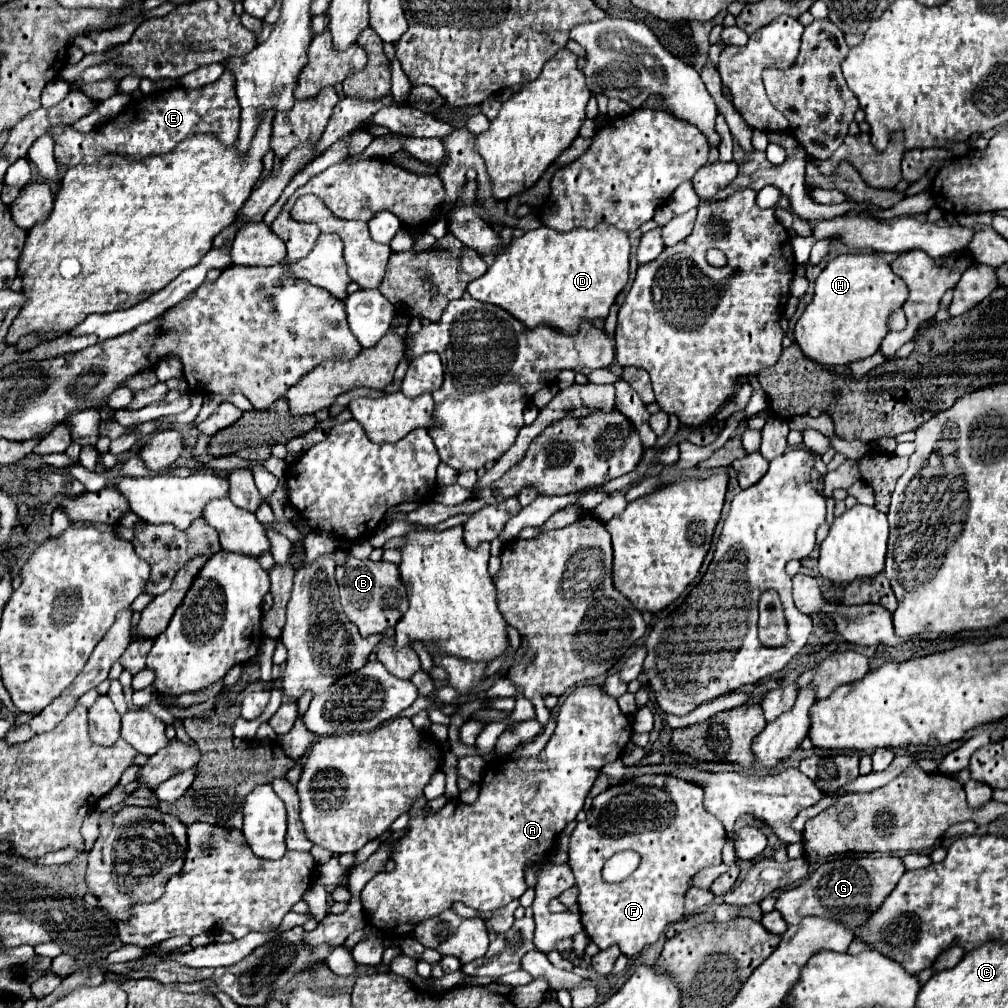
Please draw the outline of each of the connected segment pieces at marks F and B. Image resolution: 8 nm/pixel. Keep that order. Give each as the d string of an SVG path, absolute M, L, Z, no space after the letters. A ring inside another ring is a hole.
M664 772L644 774L598 794L586 820L578 822L570 838L568 866L580 888L578 904L584 932L600 950L616 944L622 954L634 956L644 946L654 944L672 922L684 918L684 896L692 878L702 868L722 862L726 830L716 816L704 810L702 796L704 790L688 780ZM646 812L656 816L646 818ZM622 850L638 852L640 864L626 880L610 884L602 878L602 866Z
M348 552L348 564L336 568L336 582L340 586L340 600L344 614L352 620L362 636L370 634L386 634L408 610L408 596L406 586L400 578L398 566L390 562L372 562L372 560L358 560Z

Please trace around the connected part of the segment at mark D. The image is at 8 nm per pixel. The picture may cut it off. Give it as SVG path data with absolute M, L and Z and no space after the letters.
M598 224L592 230L576 228L572 232L558 232L548 226L526 232L522 238L514 238L506 252L496 256L496 262L488 272L468 284L468 294L480 302L494 304L510 312L530 330L540 324L556 328L562 334L574 334L582 322L606 318L616 296L629 280L630 240L626 232L620 232L612 224Z

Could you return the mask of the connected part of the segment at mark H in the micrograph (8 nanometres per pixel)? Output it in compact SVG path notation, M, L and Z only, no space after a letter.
M842 254L828 260L814 284L814 298L794 326L794 342L802 354L818 366L846 366L876 354L882 338L888 334L888 318L908 300L906 282L876 254Z

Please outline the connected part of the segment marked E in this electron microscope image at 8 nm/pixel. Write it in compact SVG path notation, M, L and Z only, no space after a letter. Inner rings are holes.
M224 72L216 82L188 90L188 88L170 88L152 94L142 94L140 100L130 100L130 104L118 116L108 122L98 124L92 132L82 134L72 126L52 126L48 132L54 138L54 158L60 166L78 166L78 164L96 164L106 154L120 154L132 160L144 160L148 156L168 154L182 140L194 134L214 134L222 146L232 146L240 130L240 104L236 98L236 78L232 72ZM126 116L126 126L122 124Z

